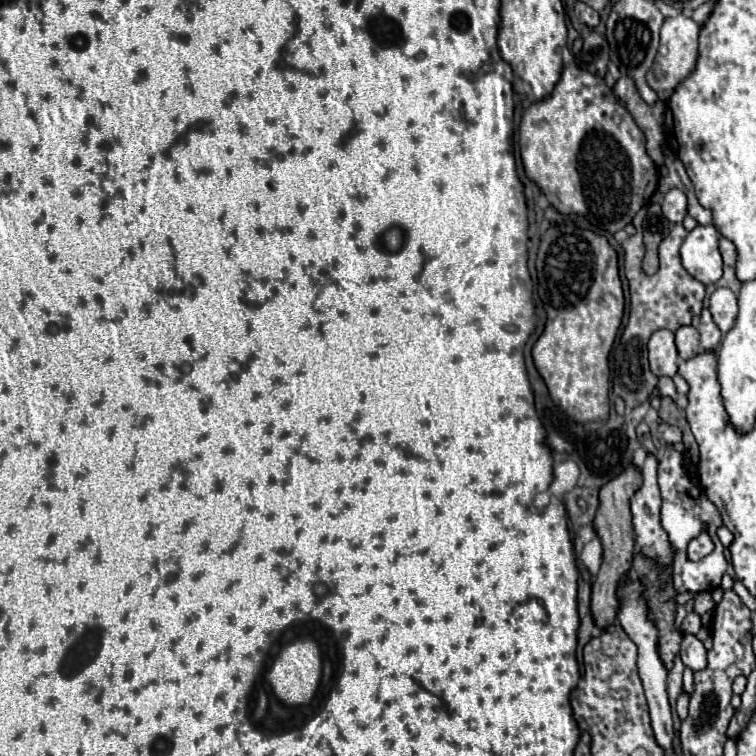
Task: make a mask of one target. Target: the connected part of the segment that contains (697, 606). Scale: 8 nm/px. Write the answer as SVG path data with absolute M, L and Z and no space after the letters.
M698 592L696 594L696 598L694 598L694 610L698 614L706 614L706 612L710 612L714 608L716 608L716 602L712 600L710 592Z

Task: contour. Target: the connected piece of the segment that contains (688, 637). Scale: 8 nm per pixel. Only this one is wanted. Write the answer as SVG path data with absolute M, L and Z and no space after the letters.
M684 634L680 656L684 666L688 666L692 672L700 672L706 668L706 648L694 634Z

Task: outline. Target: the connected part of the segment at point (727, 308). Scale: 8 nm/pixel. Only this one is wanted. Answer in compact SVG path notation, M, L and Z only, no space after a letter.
M716 288L716 292L710 296L708 308L722 332L730 332L730 328L734 328L734 320L738 316L738 300L730 288Z

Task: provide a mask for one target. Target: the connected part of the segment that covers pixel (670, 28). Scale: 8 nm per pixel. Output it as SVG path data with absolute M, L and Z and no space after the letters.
M678 14L674 18L664 20L662 30L660 30L660 48L658 48L654 66L652 66L654 75L653 77L648 75L648 86L656 90L656 94L662 102L666 102L672 96L672 92L676 90L676 86L696 68L698 32L700 32L700 26L684 14Z

